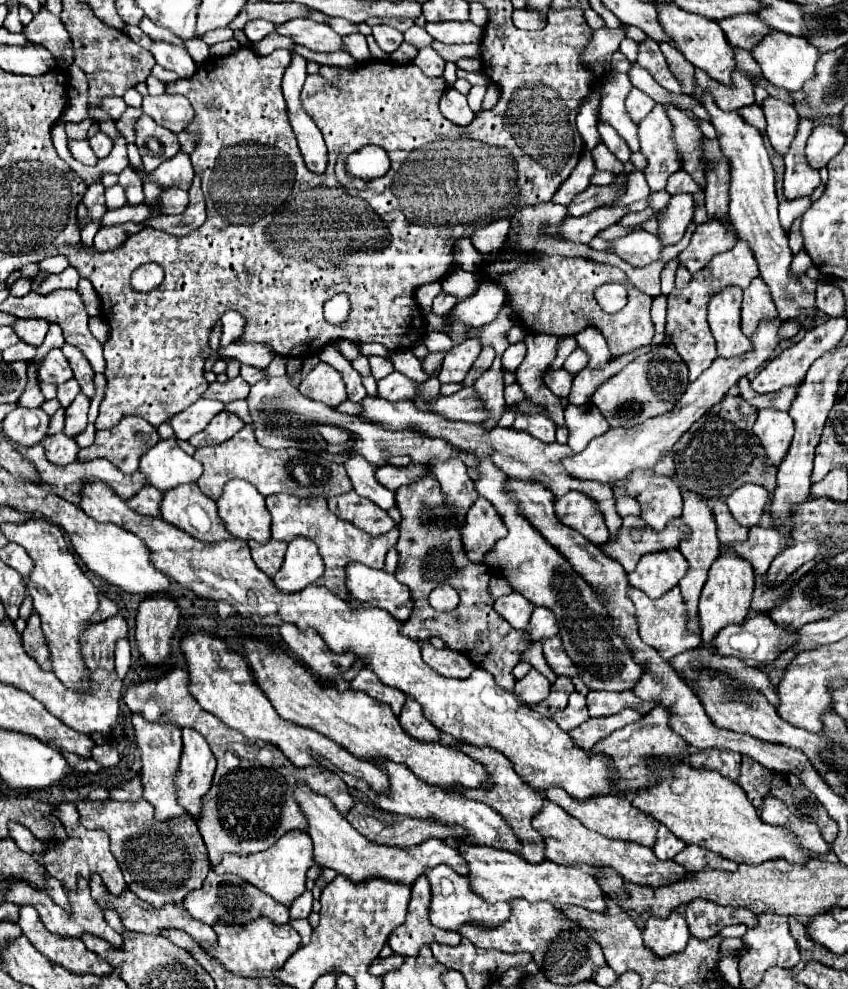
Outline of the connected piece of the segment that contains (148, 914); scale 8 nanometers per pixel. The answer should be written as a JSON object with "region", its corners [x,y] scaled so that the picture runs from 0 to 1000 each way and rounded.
{"region":[[[108,884],[108,886],[106,886],[106,900],[108,900],[108,908],[116,912],[116,916],[120,916],[123,920],[137,920],[139,926],[142,926],[142,930],[144,930],[144,934],[146,934],[151,940],[170,942],[170,944],[189,944],[191,940],[203,940],[203,938],[208,938],[208,940],[222,942],[233,954],[236,954],[236,952],[248,952],[248,954],[255,952],[255,942],[252,942],[248,936],[243,936],[243,934],[229,930],[224,924],[219,924],[219,920],[217,920],[215,916],[203,916],[203,914],[198,914],[198,916],[193,916],[193,918],[186,920],[186,918],[175,916],[175,914],[167,912],[165,908],[160,908],[160,904],[156,904],[153,900],[149,900],[149,902],[142,904],[142,906],[132,906],[132,904],[125,900],[125,896],[120,894],[120,888],[118,888],[116,884]]]}

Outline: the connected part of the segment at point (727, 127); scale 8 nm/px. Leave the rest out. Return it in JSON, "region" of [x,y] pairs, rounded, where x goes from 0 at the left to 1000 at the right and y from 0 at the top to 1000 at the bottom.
{"region":[[[830,95],[828,107],[837,115],[837,123],[847,133],[847,144],[851,156],[861,164],[861,208],[858,208],[858,220],[861,226],[866,229],[870,241],[880,243],[892,257],[894,269],[896,269],[896,279],[906,287],[910,303],[917,311],[920,324],[941,324],[948,332],[958,332],[958,322],[948,322],[943,313],[960,315],[960,293],[962,287],[950,279],[932,279],[932,265],[934,265],[934,255],[929,251],[929,239],[920,229],[917,222],[917,200],[913,194],[913,170],[906,158],[906,152],[901,148],[899,135],[894,129],[884,127],[870,113],[856,113],[840,103],[837,95]]]}

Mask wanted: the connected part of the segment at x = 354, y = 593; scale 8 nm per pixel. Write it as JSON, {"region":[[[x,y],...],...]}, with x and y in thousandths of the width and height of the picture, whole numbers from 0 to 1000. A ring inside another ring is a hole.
{"region":[[[425,568],[408,572],[408,593],[417,607],[436,609],[450,617],[458,617],[469,627],[481,627],[486,619],[483,597],[472,590],[465,580],[455,576],[434,574]]]}

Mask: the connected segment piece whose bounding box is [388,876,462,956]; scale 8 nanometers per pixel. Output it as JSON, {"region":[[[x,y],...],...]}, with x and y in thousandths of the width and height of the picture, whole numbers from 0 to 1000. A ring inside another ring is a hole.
{"region":[[[495,886],[486,894],[486,908],[481,916],[481,926],[474,936],[469,936],[460,944],[460,959],[472,967],[491,967],[493,961],[502,954],[519,952],[528,957],[538,957],[545,946],[540,942],[528,942],[509,936],[505,928],[505,916],[507,916],[507,894],[502,886]]]}

